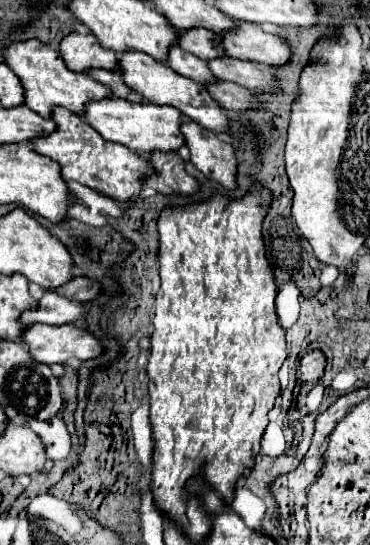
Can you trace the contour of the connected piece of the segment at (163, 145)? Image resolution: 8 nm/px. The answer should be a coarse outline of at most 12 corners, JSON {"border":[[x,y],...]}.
{"border":[[120,98],[88,102],[88,124],[140,156],[178,152],[184,114]]}

